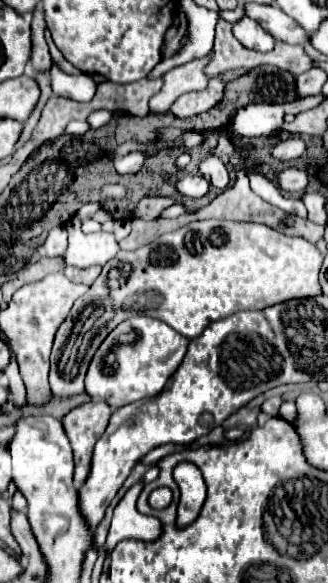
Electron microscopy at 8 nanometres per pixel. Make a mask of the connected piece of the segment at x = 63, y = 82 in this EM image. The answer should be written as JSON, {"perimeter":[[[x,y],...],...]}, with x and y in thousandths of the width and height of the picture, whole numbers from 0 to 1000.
{"perimeter":[[[159,113],[152,134],[159,134],[159,154],[177,165],[201,165],[238,175],[268,175],[287,165],[293,144],[262,127],[213,130],[213,127],[195,127],[183,117]]]}

